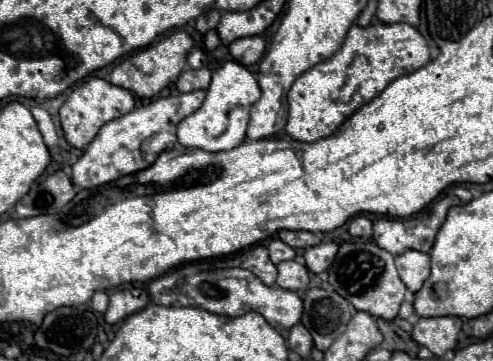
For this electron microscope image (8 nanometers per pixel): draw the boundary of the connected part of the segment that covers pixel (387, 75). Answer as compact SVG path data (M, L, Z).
M410 24L352 26L342 48L328 60L312 66L296 78L288 92L286 132L300 142L316 142L332 136L362 104L368 104L398 76L410 74L430 62L424 36Z

